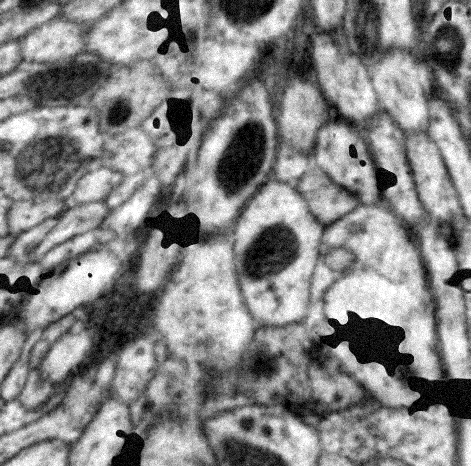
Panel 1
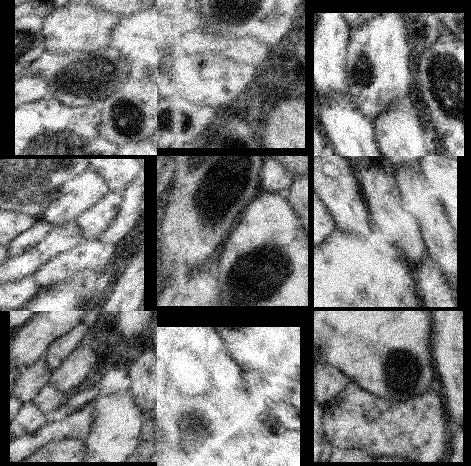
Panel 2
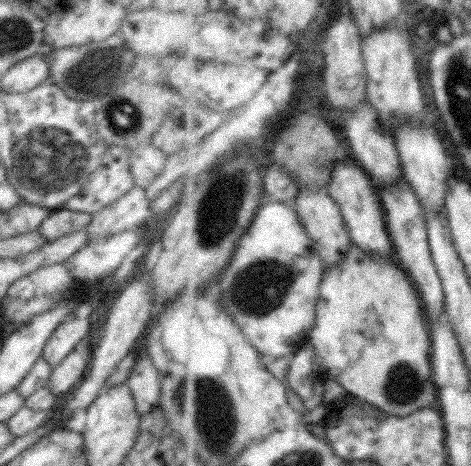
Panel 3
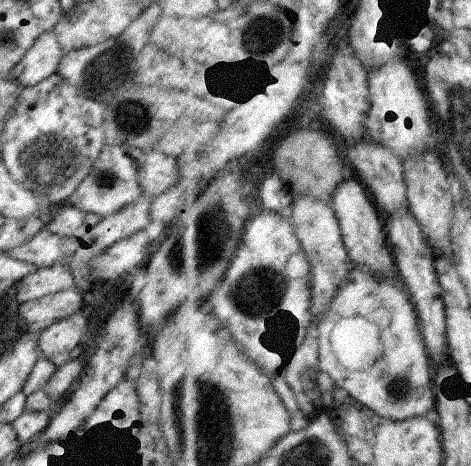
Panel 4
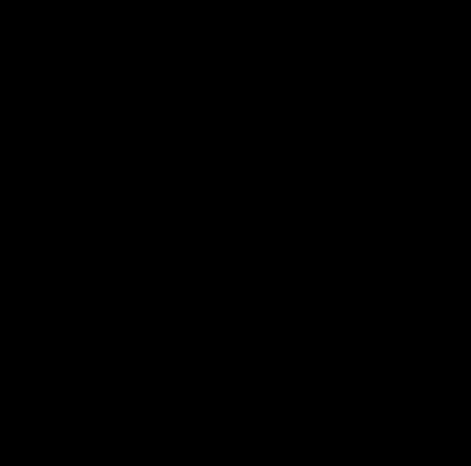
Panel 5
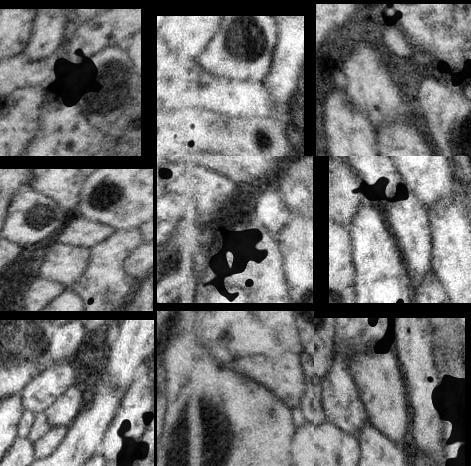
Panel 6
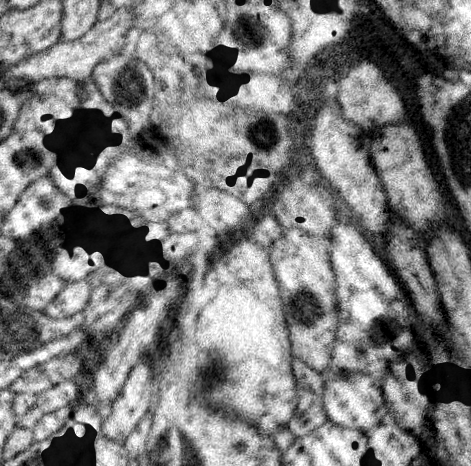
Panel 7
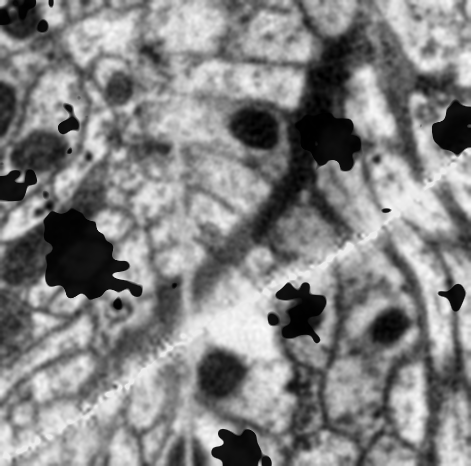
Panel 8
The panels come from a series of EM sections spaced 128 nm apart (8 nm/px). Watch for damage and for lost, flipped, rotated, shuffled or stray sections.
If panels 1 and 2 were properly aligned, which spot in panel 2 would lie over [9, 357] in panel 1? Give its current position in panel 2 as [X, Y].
[18, 364]

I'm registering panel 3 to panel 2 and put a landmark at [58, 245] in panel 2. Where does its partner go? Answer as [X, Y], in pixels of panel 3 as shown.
[76, 236]

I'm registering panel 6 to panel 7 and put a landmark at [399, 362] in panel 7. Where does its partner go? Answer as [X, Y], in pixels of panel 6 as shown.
[382, 376]

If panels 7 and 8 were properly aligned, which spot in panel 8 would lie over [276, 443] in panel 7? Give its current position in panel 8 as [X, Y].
[276, 434]

